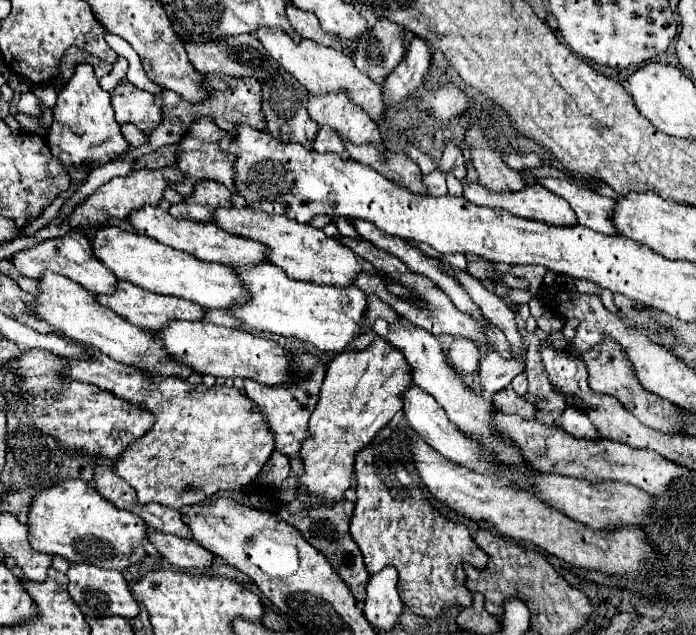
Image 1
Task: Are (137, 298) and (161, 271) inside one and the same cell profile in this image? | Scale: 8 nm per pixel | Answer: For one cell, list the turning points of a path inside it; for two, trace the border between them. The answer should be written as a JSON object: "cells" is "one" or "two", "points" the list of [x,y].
{"cells":"two","points":[[119,281],[131,282],[142,287],[144,290],[156,292],[159,295],[177,296],[184,300],[191,300],[207,308],[207,310]]}

